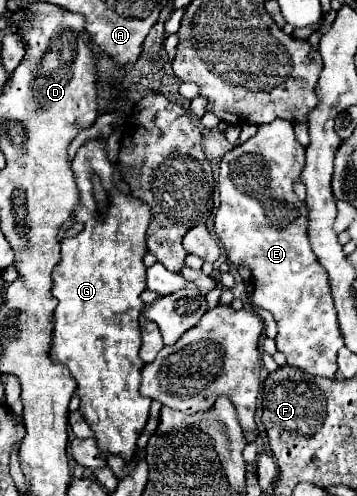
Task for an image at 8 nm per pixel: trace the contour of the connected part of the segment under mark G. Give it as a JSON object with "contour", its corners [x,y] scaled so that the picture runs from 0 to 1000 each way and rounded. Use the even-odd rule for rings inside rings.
{"contour":[[[291,284],[235,288],[202,325],[202,349],[213,353],[224,385],[224,413],[213,413],[207,446],[230,450],[235,466],[207,482],[179,478],[168,506],[174,526],[146,550],[146,595],[162,603],[146,720],[157,728],[168,724],[218,772],[224,833],[263,869],[291,925],[303,917],[342,917],[347,929],[370,929],[381,917],[381,885],[415,849],[420,825],[420,804],[387,792],[392,748],[403,740],[387,716],[398,696],[387,639],[403,623],[392,591],[409,583],[409,538],[398,518],[415,506],[409,462],[420,454],[420,425],[415,413],[381,397],[342,393],[319,377],[314,345],[319,337],[291,304]],[[258,349],[286,361],[308,393],[297,433],[275,433],[258,397]]]}

